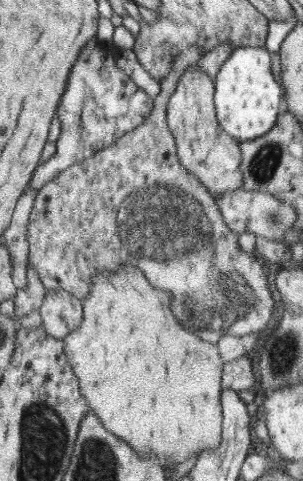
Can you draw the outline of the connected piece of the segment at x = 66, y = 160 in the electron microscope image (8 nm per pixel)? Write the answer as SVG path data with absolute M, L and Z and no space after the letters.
M94 37L87 43L82 55L75 60L66 96L59 104L61 134L57 141L57 151L49 161L38 167L34 180L30 181L29 187L37 188L37 191L71 165L90 159L103 148L109 148L126 133L133 132L153 111L151 97L143 89L139 89L131 81L131 77L117 67L115 61L109 61L109 57L115 55L119 49L115 46L105 49L103 45L95 43L95 39Z

